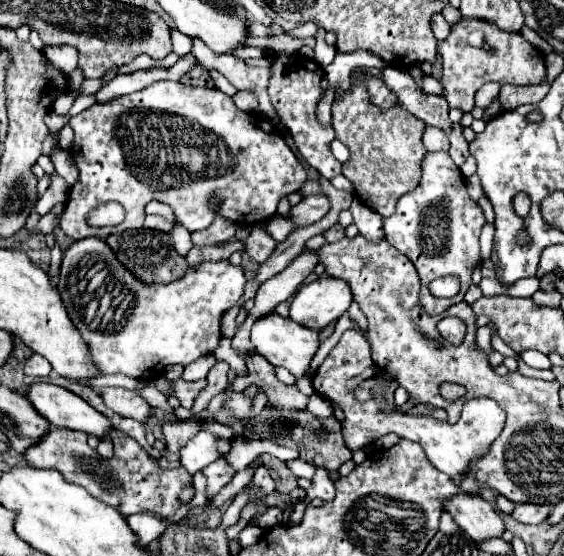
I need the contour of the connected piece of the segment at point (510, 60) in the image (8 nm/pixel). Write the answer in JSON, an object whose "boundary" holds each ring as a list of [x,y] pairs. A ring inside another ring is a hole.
{"boundary":[[[461,17],[455,25],[451,25],[449,37],[439,41],[439,53],[443,57],[441,85],[445,89],[445,99],[451,107],[459,107],[461,111],[473,109],[475,91],[487,81],[499,81],[499,83],[511,83],[511,85],[535,85],[545,79],[545,59],[543,59],[543,53],[539,55],[539,49],[535,49],[527,39],[523,39],[523,35],[501,31],[497,25],[491,25],[489,21],[483,21],[483,19]]]}

